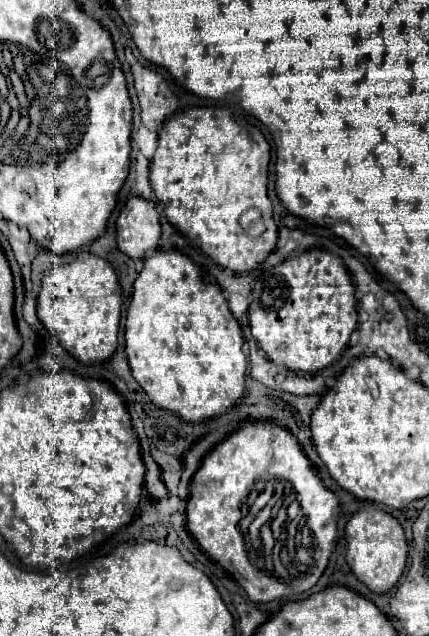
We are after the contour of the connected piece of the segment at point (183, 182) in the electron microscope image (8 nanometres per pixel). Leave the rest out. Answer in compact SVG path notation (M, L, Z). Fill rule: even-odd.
M194 107L174 113L158 133L158 149L150 163L150 183L164 205L164 213L168 221L186 235L196 247L200 247L212 261L220 267L226 267L234 273L248 273L258 263L262 263L276 247L278 227L272 219L272 203L268 199L268 163L270 163L270 147L260 133L260 143L256 143L248 129L238 125L228 109L212 109L212 107ZM256 209L261 213L265 231L260 237L248 237L240 227L240 215Z

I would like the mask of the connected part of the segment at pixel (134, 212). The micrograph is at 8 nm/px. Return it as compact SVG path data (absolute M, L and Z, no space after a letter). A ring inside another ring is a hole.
M130 197L118 217L118 249L130 259L146 259L158 249L162 235L156 203L142 197Z

